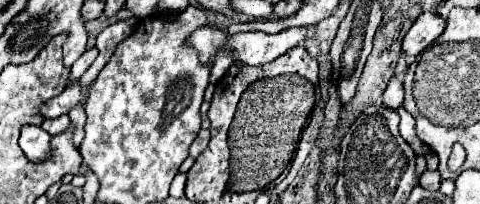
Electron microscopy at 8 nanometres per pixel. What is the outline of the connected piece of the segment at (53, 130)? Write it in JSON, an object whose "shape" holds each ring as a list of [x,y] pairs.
{"shape":[[[62,115],[62,117],[56,117],[56,119],[46,119],[42,123],[42,129],[46,129],[50,135],[60,135],[68,127],[70,127],[70,117],[68,115]]]}

